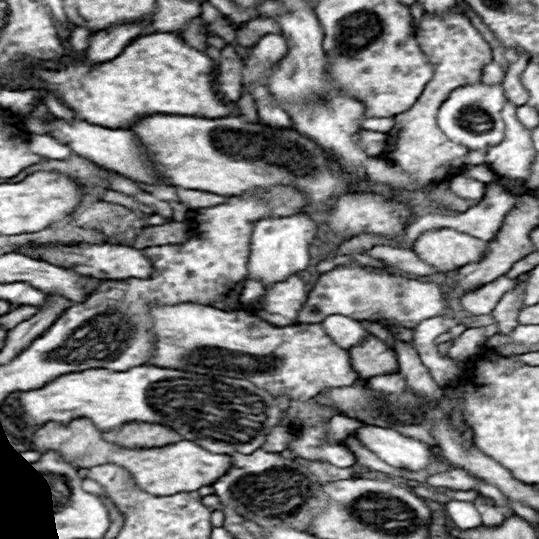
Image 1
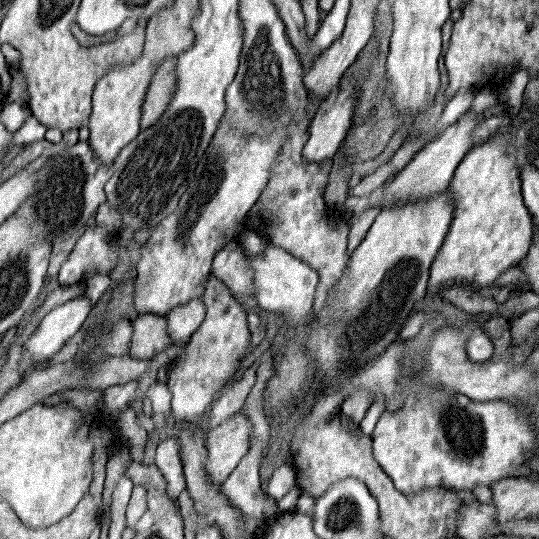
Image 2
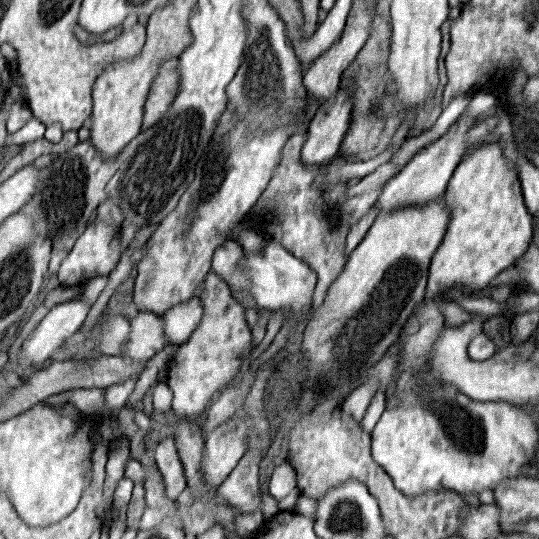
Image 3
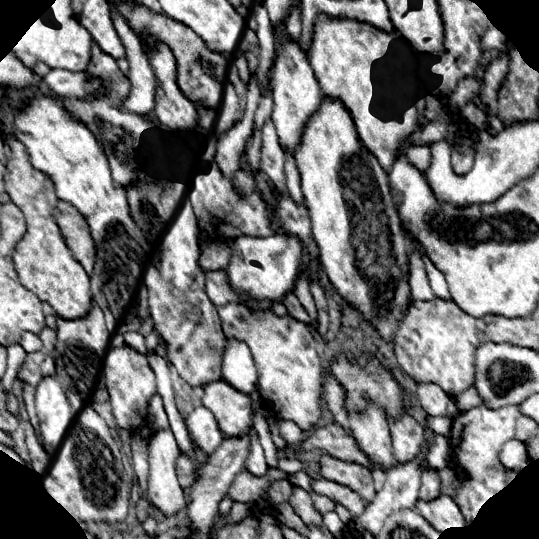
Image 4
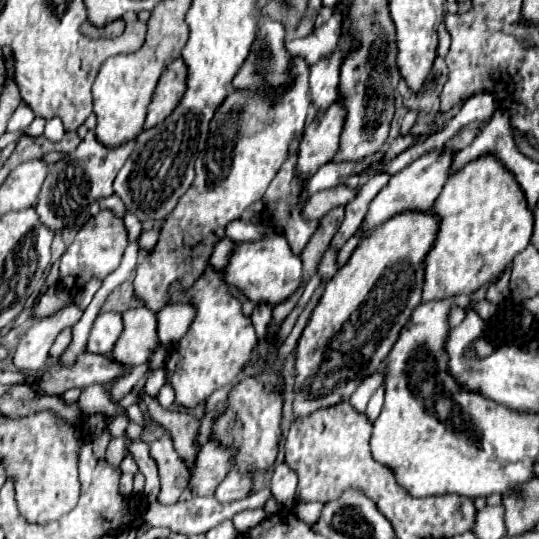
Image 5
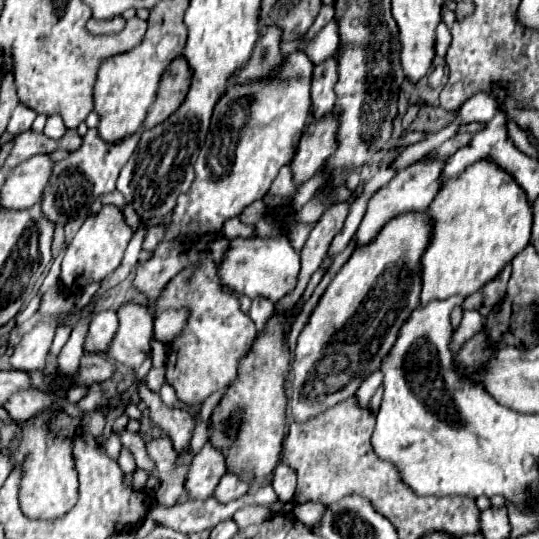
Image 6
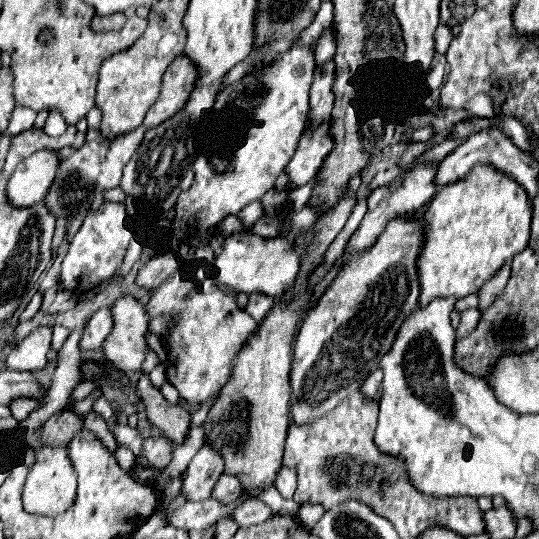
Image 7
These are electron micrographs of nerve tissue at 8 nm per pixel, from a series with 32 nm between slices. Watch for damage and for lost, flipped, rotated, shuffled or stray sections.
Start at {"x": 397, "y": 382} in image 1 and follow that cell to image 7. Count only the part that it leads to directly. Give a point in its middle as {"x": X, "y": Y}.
{"x": 99, "y": 325}

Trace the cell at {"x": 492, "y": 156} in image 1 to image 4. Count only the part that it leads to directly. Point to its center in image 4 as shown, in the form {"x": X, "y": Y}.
{"x": 480, "y": 490}

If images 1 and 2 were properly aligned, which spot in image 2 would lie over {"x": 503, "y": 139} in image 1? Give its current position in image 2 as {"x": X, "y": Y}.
{"x": 313, "y": 533}

